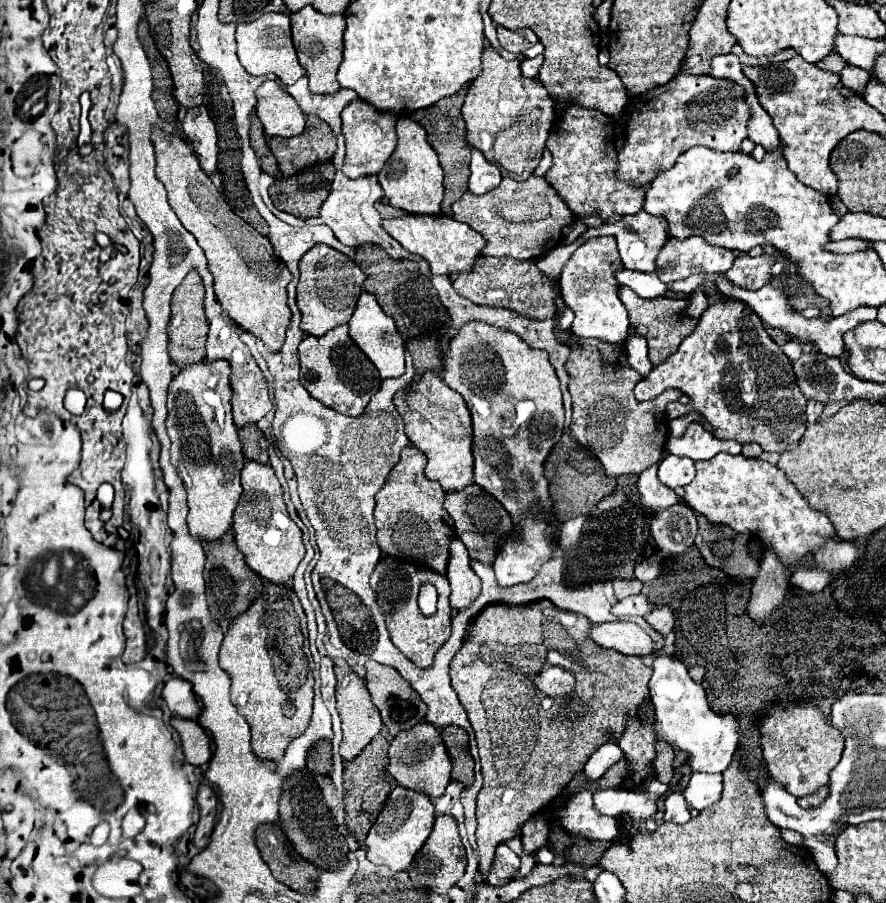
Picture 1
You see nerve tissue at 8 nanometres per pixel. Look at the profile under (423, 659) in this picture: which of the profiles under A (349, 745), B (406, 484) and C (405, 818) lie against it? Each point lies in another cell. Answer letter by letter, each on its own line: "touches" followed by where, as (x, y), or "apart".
A: apart
B: touches (414, 566)
C: apart

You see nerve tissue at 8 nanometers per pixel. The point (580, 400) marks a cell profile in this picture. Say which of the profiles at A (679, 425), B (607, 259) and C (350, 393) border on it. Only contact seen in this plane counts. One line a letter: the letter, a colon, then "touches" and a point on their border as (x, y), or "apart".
A: touches (668, 428)
B: touches (602, 340)
C: apart

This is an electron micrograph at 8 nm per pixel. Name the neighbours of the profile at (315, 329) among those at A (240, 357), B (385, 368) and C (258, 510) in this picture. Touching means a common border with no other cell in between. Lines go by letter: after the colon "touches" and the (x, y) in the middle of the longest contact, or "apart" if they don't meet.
A: apart
B: touches (355, 307)
C: apart

